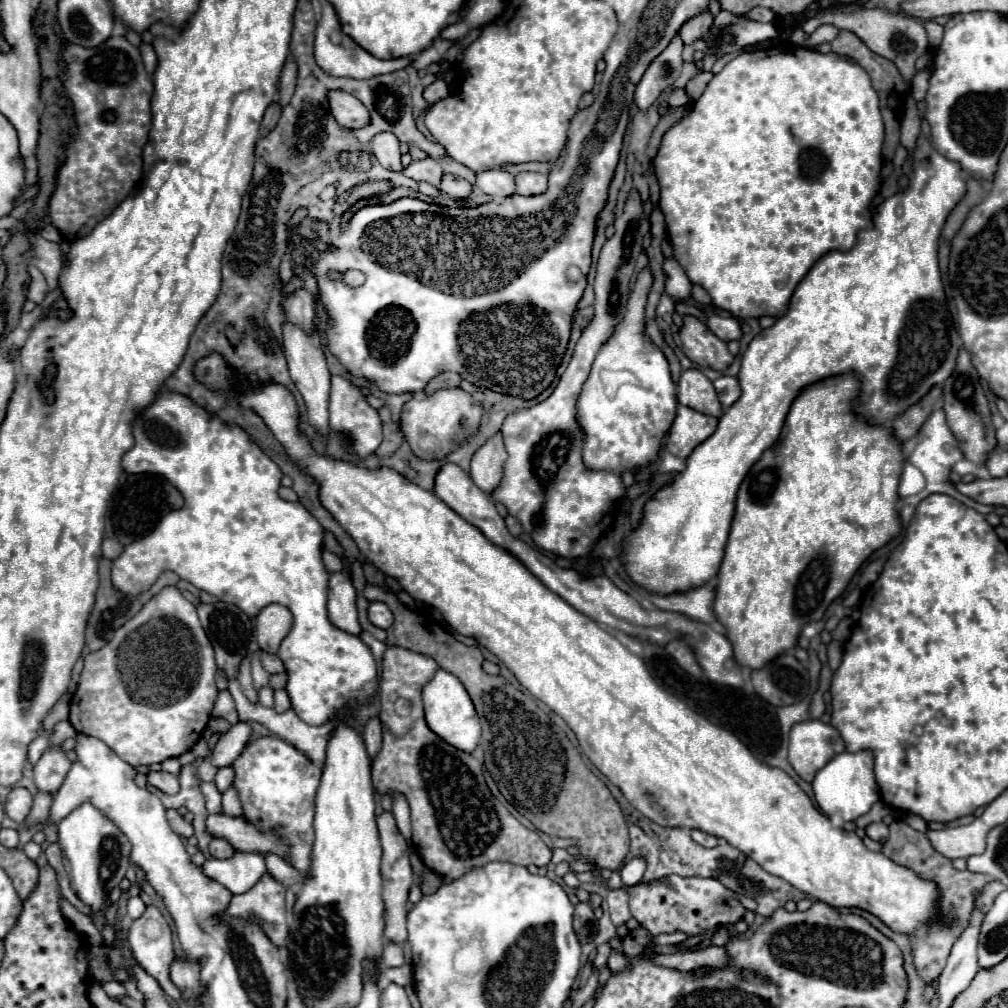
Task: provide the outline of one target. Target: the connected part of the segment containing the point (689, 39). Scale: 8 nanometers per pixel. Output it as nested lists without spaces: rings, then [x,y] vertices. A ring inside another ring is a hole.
[[[707,10],[707,12],[701,12],[701,14],[689,18],[689,20],[681,26],[679,36],[683,38],[685,44],[693,44],[695,40],[699,40],[701,36],[707,34],[707,30],[711,28],[711,24],[713,24],[713,14],[711,14],[709,10]]]

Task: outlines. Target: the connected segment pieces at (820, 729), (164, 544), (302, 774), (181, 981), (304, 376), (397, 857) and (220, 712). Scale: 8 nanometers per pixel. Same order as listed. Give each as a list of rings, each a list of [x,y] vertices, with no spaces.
[[[805,720],[791,728],[789,764],[805,782],[813,782],[813,776],[843,750],[839,732],[821,720]]]
[[[161,388],[157,398],[143,408],[133,422],[135,444],[125,452],[121,466],[129,474],[161,474],[183,496],[185,506],[169,512],[153,530],[141,540],[131,542],[123,554],[113,560],[113,586],[125,594],[145,592],[161,572],[173,570],[183,580],[199,590],[217,596],[221,602],[237,604],[249,618],[255,618],[261,608],[281,604],[293,614],[293,628],[279,646],[277,655],[285,664],[287,694],[297,716],[319,726],[335,718],[339,708],[367,706],[373,700],[373,684],[377,684],[377,664],[367,644],[359,636],[343,632],[329,622],[327,616],[327,582],[329,572],[323,566],[323,526],[303,508],[301,502],[281,500],[277,488],[281,484],[281,468],[249,440],[245,428],[225,424],[219,416],[209,414],[191,398]]]
[[[275,736],[251,740],[233,762],[233,788],[243,804],[243,816],[263,830],[277,830],[293,848],[313,846],[315,792],[321,780],[321,768],[303,752]]]
[[[175,960],[171,966],[171,980],[177,988],[185,990],[189,996],[201,992],[199,984],[199,962],[187,962],[187,960]]]
[[[285,324],[283,326],[283,352],[285,352],[285,360],[289,366],[289,374],[291,380],[295,382],[297,390],[303,396],[303,402],[307,406],[307,420],[309,424],[323,436],[329,434],[329,412],[327,412],[327,404],[329,404],[329,388],[331,388],[331,376],[327,370],[327,362],[325,362],[325,354],[323,354],[323,346],[321,346],[321,338],[319,332],[307,336],[301,328],[293,326],[293,324]]]
[[[383,812],[377,816],[377,826],[379,826],[379,836],[383,844],[383,860],[381,860],[381,876],[383,876],[383,900],[385,900],[385,938],[393,940],[393,944],[403,944],[407,940],[407,894],[413,884],[413,870],[409,864],[409,846],[401,832],[397,830],[395,818],[391,812]]]
[[[221,690],[217,700],[215,700],[215,706],[211,710],[211,716],[221,716],[225,720],[229,720],[231,724],[237,724],[239,722],[239,716],[237,716],[237,710],[235,710],[235,702],[229,694],[229,690]]]

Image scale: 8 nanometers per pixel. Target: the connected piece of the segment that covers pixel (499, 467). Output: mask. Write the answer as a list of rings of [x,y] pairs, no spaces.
[[[495,434],[493,438],[489,438],[487,444],[481,446],[473,454],[471,478],[485,494],[491,494],[493,488],[497,488],[497,484],[501,484],[505,460],[507,460],[507,452],[505,452],[501,434]]]

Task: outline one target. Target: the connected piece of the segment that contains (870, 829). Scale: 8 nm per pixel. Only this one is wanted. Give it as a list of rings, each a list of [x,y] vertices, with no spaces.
[[[883,822],[869,824],[869,826],[865,828],[865,832],[867,832],[867,836],[869,836],[871,840],[875,840],[875,842],[885,842],[887,836],[889,836],[889,830],[887,830],[887,826],[885,826]]]

